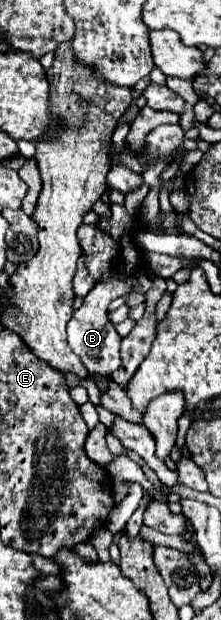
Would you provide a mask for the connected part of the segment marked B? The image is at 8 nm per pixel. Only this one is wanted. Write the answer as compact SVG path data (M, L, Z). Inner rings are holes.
M116 274L108 280L98 282L96 288L88 292L84 304L72 314L68 322L68 344L80 356L82 364L88 368L90 374L110 376L114 370L120 368L120 336L116 334L116 328L108 320L108 304L120 296L126 296L130 288L132 280L130 276L124 274Z

